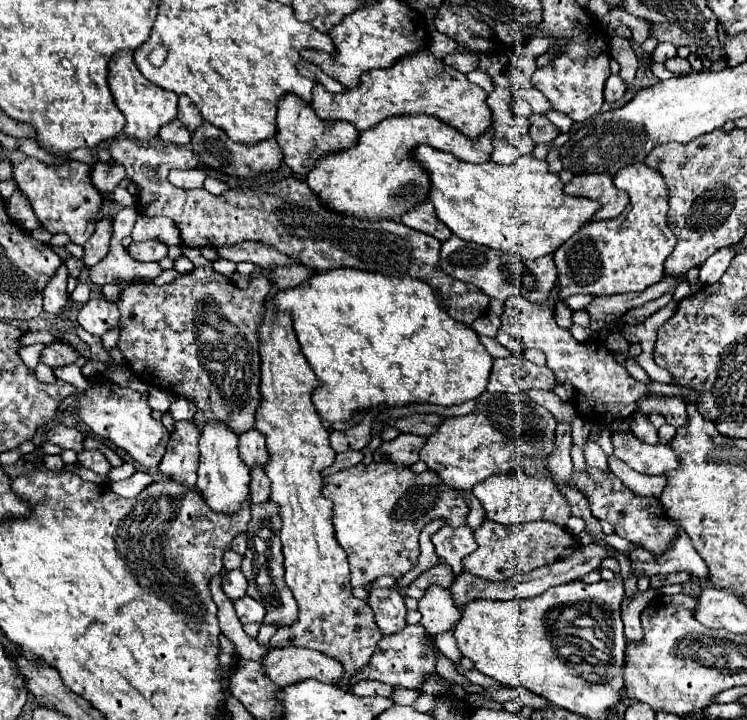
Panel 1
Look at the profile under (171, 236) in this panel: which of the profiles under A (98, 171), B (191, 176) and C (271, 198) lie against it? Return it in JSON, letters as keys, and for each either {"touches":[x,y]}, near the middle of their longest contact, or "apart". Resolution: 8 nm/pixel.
{"A":"apart","B":"apart","C":{"touches":[166,217]}}

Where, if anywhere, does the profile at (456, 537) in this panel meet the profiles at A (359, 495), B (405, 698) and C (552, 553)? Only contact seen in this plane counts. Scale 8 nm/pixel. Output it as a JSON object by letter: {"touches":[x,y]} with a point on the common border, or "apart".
{"A":{"touches":[454,526]},"B":"apart","C":{"touches":[471,552]}}

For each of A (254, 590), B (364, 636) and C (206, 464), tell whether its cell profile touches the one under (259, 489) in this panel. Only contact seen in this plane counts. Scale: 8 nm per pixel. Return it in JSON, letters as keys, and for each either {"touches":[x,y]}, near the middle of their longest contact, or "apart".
{"A":{"touches":[260,503]},"B":{"touches":[269,482]},"C":{"touches":[249,486]}}

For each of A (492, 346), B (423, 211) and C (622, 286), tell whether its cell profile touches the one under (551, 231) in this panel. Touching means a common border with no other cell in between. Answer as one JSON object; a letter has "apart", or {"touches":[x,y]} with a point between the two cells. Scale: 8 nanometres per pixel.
{"A":"apart","B":{"touches":[438,217]},"C":{"touches":[572,235]}}

